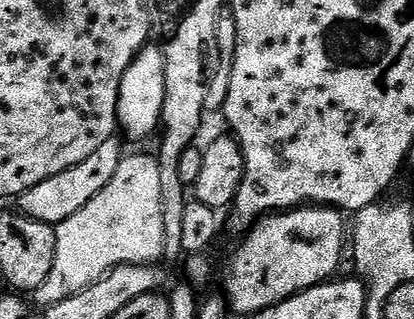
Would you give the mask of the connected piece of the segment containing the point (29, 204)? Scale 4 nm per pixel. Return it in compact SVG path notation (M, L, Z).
M118 137L105 140L105 144L101 144L101 148L96 148L81 164L73 164L73 168L65 172L57 172L57 176L41 180L41 184L33 184L29 192L19 195L18 213L56 227L60 222L69 220L69 216L81 212L81 208L85 208L85 204L89 204L89 200L93 200L93 196L97 196L97 192L101 192L101 188L105 188L109 180L113 180L117 164L121 164L125 157L125 150L119 147L119 141Z

